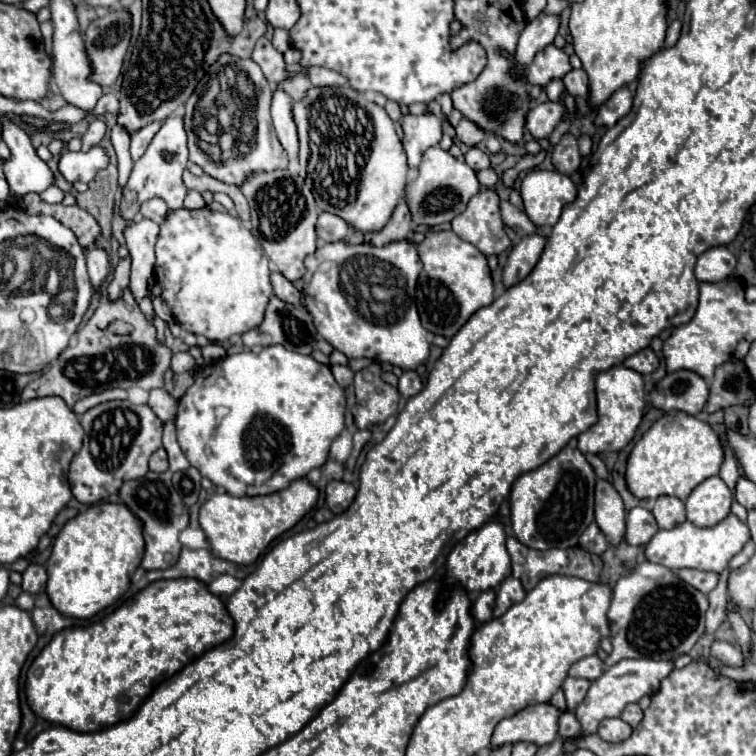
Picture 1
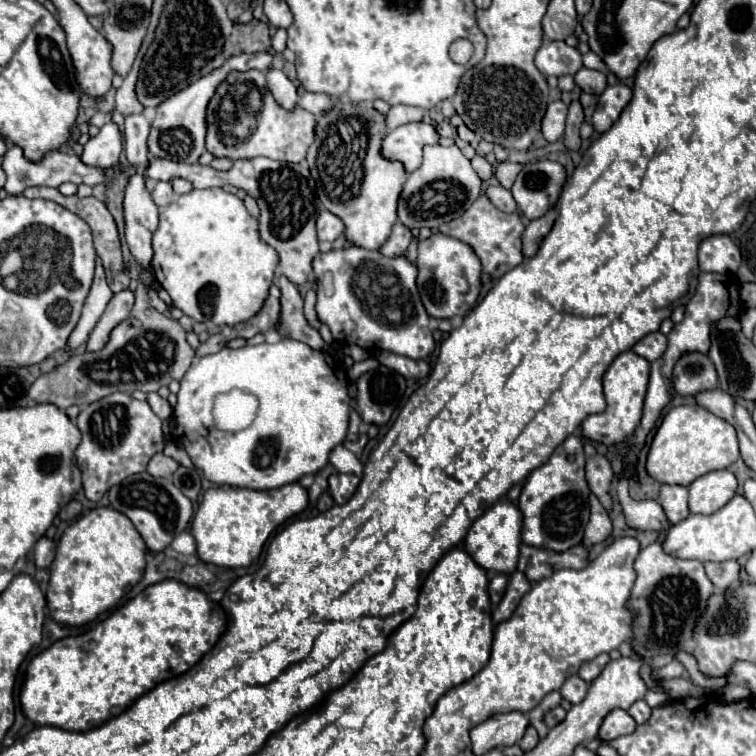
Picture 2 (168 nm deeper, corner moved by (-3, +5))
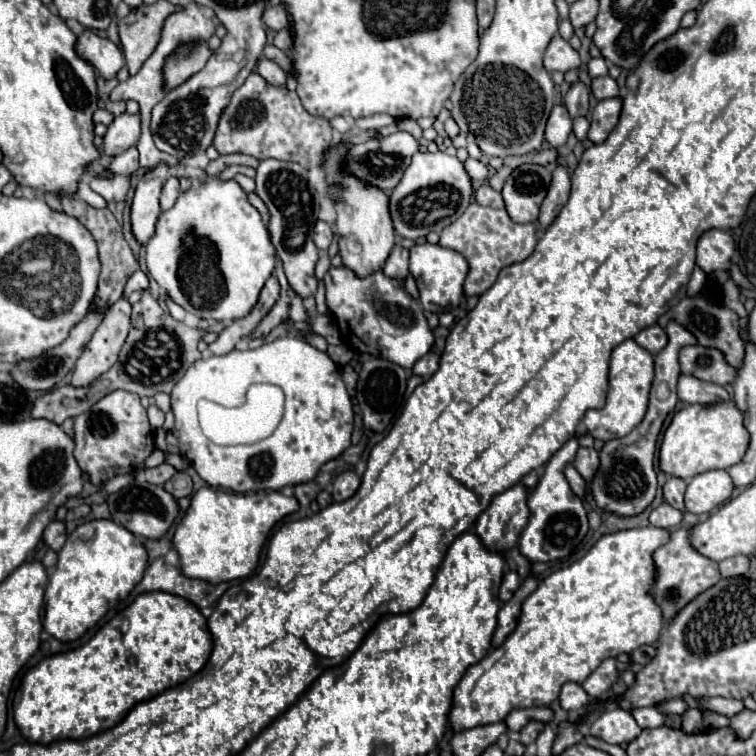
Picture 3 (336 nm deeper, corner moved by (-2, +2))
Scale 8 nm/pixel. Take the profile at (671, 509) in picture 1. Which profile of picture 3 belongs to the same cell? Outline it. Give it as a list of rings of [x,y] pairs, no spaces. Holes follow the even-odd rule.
[[[668,476],[666,484],[664,484],[664,500],[678,508],[678,510],[686,510],[684,508],[684,492],[686,492],[686,482],[682,478],[676,478],[676,476]]]

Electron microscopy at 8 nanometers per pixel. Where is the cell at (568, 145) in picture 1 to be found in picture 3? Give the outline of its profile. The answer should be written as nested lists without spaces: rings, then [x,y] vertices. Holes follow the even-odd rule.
[[[574,82],[564,96],[564,104],[572,118],[584,116],[588,112],[588,98],[590,98],[590,88],[584,82]]]

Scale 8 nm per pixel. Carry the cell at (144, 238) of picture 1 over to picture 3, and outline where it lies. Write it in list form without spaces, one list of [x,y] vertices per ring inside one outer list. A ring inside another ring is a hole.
[[[160,162],[150,172],[146,172],[134,192],[132,200],[132,230],[138,242],[146,244],[154,234],[154,226],[160,214],[160,190],[168,178],[170,166]]]

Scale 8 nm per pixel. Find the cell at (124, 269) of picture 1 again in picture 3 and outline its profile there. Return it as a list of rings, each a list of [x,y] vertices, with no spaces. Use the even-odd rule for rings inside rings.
[[[118,300],[104,314],[104,320],[100,322],[92,340],[78,358],[70,384],[74,388],[90,386],[104,372],[108,372],[118,360],[128,330],[130,330],[130,302]]]

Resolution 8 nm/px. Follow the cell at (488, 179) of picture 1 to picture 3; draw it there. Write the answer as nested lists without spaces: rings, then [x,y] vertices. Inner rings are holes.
[[[468,158],[468,160],[464,162],[464,168],[466,168],[468,176],[472,178],[472,182],[476,182],[476,184],[484,182],[486,176],[488,176],[488,168],[486,168],[482,162],[474,160],[474,158]]]

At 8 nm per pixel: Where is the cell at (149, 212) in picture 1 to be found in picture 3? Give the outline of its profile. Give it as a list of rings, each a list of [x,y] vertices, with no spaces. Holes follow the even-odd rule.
[[[170,176],[162,188],[162,198],[160,198],[160,206],[162,210],[168,210],[176,204],[180,196],[180,184],[178,184],[178,178],[176,176]]]

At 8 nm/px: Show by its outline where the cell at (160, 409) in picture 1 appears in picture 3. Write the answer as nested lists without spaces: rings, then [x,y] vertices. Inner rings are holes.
[[[156,404],[148,406],[148,418],[150,418],[152,428],[160,428],[164,424],[164,412]]]

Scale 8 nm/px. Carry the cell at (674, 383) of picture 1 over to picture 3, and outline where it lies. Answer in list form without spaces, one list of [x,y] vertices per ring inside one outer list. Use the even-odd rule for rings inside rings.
[[[698,344],[680,350],[680,368],[682,374],[692,374],[720,386],[732,384],[736,378],[736,368],[726,362],[718,348],[704,348]]]

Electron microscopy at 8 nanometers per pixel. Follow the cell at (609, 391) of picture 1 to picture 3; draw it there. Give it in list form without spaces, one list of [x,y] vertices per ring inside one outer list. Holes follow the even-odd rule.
[[[632,338],[618,344],[610,356],[610,390],[606,396],[606,404],[604,408],[588,410],[582,418],[588,432],[604,442],[632,432],[646,414],[652,380],[654,380],[654,356],[642,346],[638,346]]]

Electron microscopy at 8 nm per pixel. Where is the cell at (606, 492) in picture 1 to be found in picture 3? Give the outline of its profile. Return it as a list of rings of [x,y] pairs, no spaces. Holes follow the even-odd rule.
[[[578,448],[574,458],[574,468],[586,482],[590,482],[594,472],[598,470],[598,452],[594,448]]]

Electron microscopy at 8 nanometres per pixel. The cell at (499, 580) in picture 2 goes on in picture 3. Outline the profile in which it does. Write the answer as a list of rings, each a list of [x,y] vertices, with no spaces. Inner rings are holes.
[[[508,572],[502,580],[502,586],[500,586],[500,600],[502,602],[508,602],[510,596],[514,594],[514,590],[520,586],[520,576],[518,572]]]

